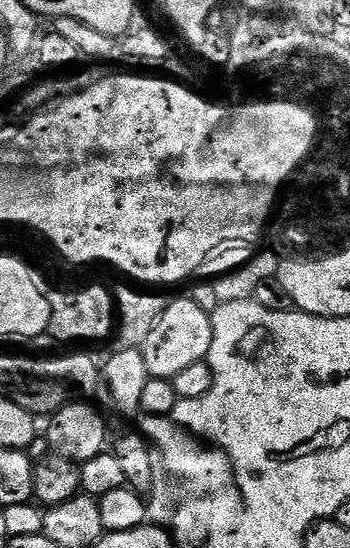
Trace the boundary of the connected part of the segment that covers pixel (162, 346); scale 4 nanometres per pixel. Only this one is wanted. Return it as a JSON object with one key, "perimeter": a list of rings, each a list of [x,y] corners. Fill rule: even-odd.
{"perimeter":[[[191,298],[169,299],[166,314],[158,318],[154,330],[146,337],[143,346],[146,370],[154,380],[171,380],[182,370],[194,366],[194,362],[208,360],[212,350],[212,318],[202,306]]]}

